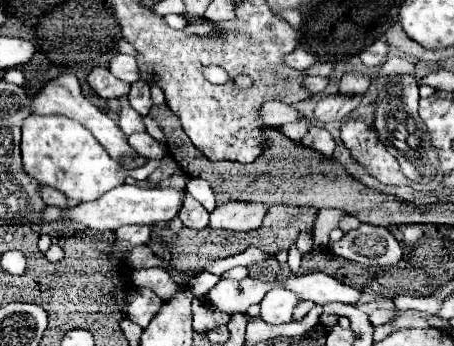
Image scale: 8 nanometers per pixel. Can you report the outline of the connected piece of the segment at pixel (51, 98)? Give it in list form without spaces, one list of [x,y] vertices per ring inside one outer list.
[[[59,75],[57,79],[51,79],[49,83],[45,83],[39,93],[35,93],[33,97],[29,97],[29,109],[35,113],[35,115],[67,115],[75,121],[79,121],[81,125],[85,125],[93,135],[95,139],[105,147],[105,151],[119,163],[123,163],[127,169],[133,169],[131,167],[131,157],[137,155],[135,149],[127,143],[127,139],[123,137],[121,129],[117,127],[117,123],[101,109],[97,109],[91,101],[87,101],[81,93],[81,87],[79,87],[79,81],[75,75]]]

